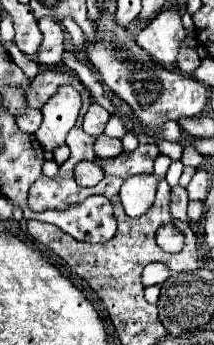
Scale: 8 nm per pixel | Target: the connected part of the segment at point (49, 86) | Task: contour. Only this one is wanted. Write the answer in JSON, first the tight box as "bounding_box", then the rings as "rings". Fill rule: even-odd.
{"bounding_box":[26,70,92,112],"rings":[[[46,70],[46,72],[40,72],[28,92],[26,92],[26,104],[30,108],[42,108],[48,100],[48,96],[52,96],[52,92],[56,92],[58,86],[62,84],[70,84],[72,88],[76,88],[80,94],[82,94],[82,100],[86,102],[86,108],[82,108],[82,112],[88,110],[88,106],[92,104],[92,96],[90,92],[84,88],[84,84],[74,76],[74,74],[66,74],[66,72],[52,72],[52,70]]]}

